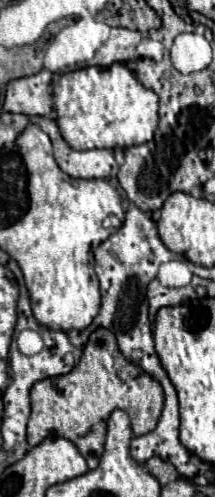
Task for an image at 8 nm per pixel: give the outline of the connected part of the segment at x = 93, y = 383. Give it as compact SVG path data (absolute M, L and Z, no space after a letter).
M97 328L87 340L79 364L69 374L45 378L33 384L27 442L37 446L49 436L67 438L79 448L87 460L87 466L93 470L99 466L99 458L103 454L105 428L111 412L117 408L125 410L131 418L133 434L143 436L157 426L163 400L161 384L121 354L113 332L107 328Z

